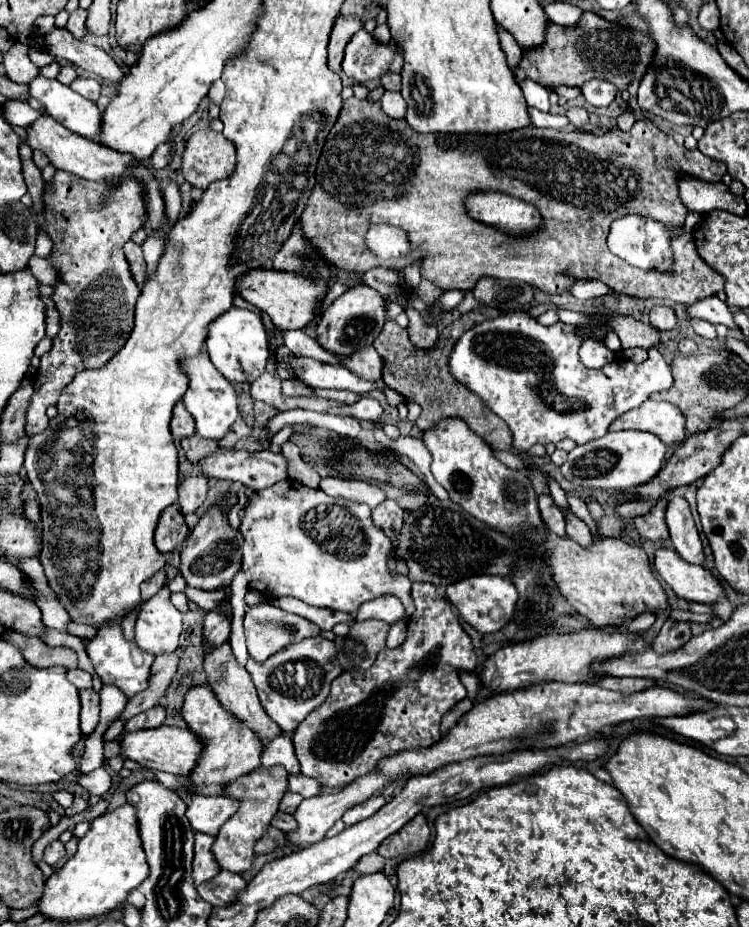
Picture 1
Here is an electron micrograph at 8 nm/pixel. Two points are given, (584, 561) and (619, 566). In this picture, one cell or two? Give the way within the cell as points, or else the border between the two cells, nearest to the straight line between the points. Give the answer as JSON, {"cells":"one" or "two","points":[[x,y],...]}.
{"cells":"one","points":[[601,569]]}

